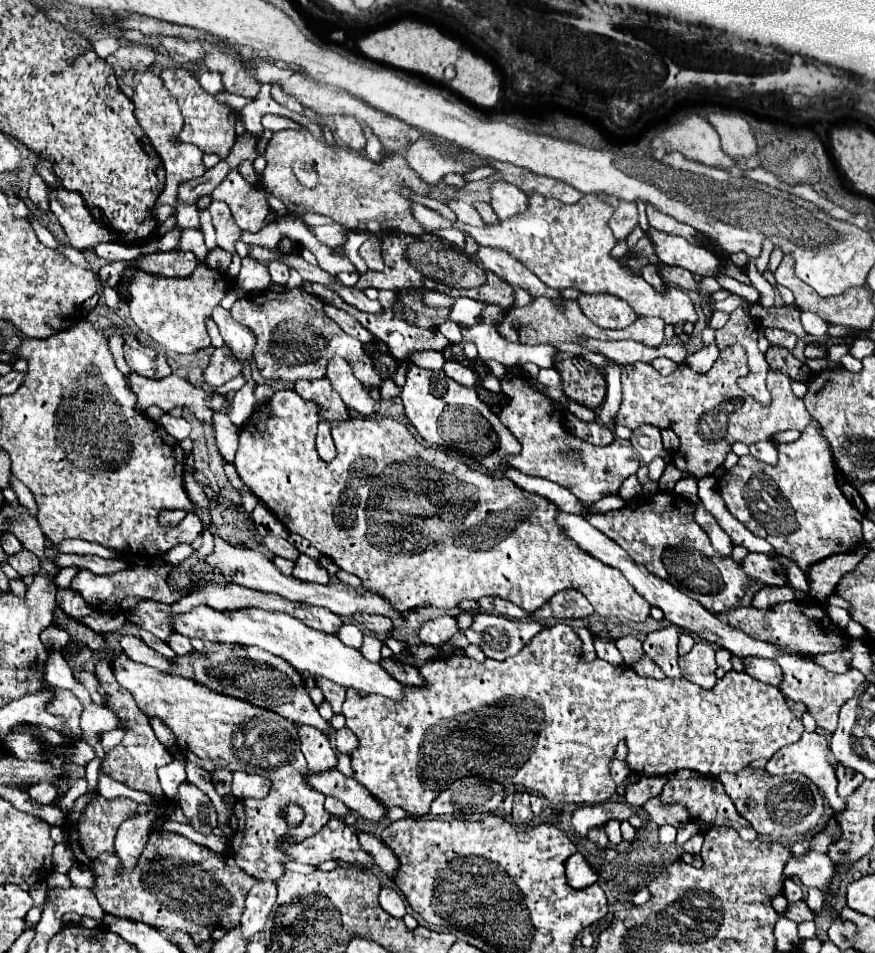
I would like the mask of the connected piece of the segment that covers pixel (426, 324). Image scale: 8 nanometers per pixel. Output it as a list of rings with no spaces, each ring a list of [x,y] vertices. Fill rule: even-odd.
[[[399,296],[399,302],[411,306],[417,312],[417,326],[419,328],[431,328],[431,326],[439,326],[441,322],[445,322],[449,308],[429,308],[421,302],[421,298],[413,298],[413,296]]]

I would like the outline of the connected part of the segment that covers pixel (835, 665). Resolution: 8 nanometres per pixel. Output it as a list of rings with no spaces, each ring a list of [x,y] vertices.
[[[847,648],[843,652],[837,652],[837,654],[815,656],[815,662],[819,662],[823,668],[827,668],[831,672],[845,672],[849,668],[849,660],[851,660],[851,654]]]

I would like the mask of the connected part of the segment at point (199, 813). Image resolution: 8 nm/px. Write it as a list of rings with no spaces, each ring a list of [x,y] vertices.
[[[189,782],[181,784],[179,806],[193,830],[207,836],[213,834],[213,830],[217,828],[217,812],[205,792],[201,792],[195,784],[189,784]]]

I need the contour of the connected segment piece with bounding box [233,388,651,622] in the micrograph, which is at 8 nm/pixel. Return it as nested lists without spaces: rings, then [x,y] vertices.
[[[293,388],[277,390],[273,394],[273,398],[271,398],[271,412],[261,416],[261,420],[257,420],[257,416],[253,416],[241,428],[239,450],[237,450],[237,456],[235,456],[233,464],[235,464],[241,480],[279,518],[279,522],[289,532],[299,534],[305,540],[309,540],[323,556],[331,558],[341,570],[359,576],[371,590],[385,594],[385,598],[399,612],[407,612],[407,610],[417,608],[417,606],[433,606],[433,608],[449,610],[449,608],[455,608],[461,600],[475,600],[477,602],[483,596],[499,596],[503,600],[509,600],[509,602],[517,604],[519,608],[523,608],[527,612],[533,612],[533,610],[541,608],[557,592],[573,588],[573,590],[579,590],[583,596],[587,596],[591,606],[595,608],[595,612],[601,614],[601,616],[619,616],[619,618],[627,618],[627,620],[633,620],[633,622],[645,622],[647,620],[649,608],[651,608],[649,602],[645,598],[641,598],[629,586],[629,582],[623,578],[623,574],[619,570],[615,570],[611,566],[605,566],[603,562],[595,560],[593,556],[589,556],[587,552],[577,548],[569,538],[563,538],[563,534],[559,532],[559,526],[555,524],[557,506],[553,502],[549,502],[547,498],[541,498],[541,496],[537,496],[533,492],[527,492],[527,490],[519,488],[515,482],[511,482],[503,474],[489,474],[485,470],[473,470],[463,460],[453,458],[451,452],[447,452],[447,448],[425,446],[423,442],[419,442],[407,430],[407,426],[403,426],[401,422],[391,420],[391,418],[353,418],[349,422],[341,422],[341,426],[333,428],[333,440],[335,440],[337,456],[335,456],[335,460],[325,462],[317,454],[317,446],[315,446],[317,412],[319,412],[319,408],[313,402],[303,400]]]

